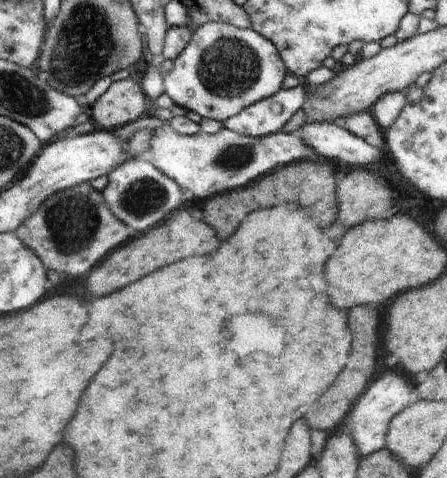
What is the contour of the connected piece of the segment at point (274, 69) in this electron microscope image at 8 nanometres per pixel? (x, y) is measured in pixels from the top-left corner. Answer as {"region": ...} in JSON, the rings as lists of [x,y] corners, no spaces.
{"region":[[[212,21],[193,32],[174,69],[165,76],[165,89],[174,102],[186,110],[196,112],[202,118],[224,122],[251,104],[276,95],[284,78],[285,61],[273,41],[252,28],[241,29]]]}

